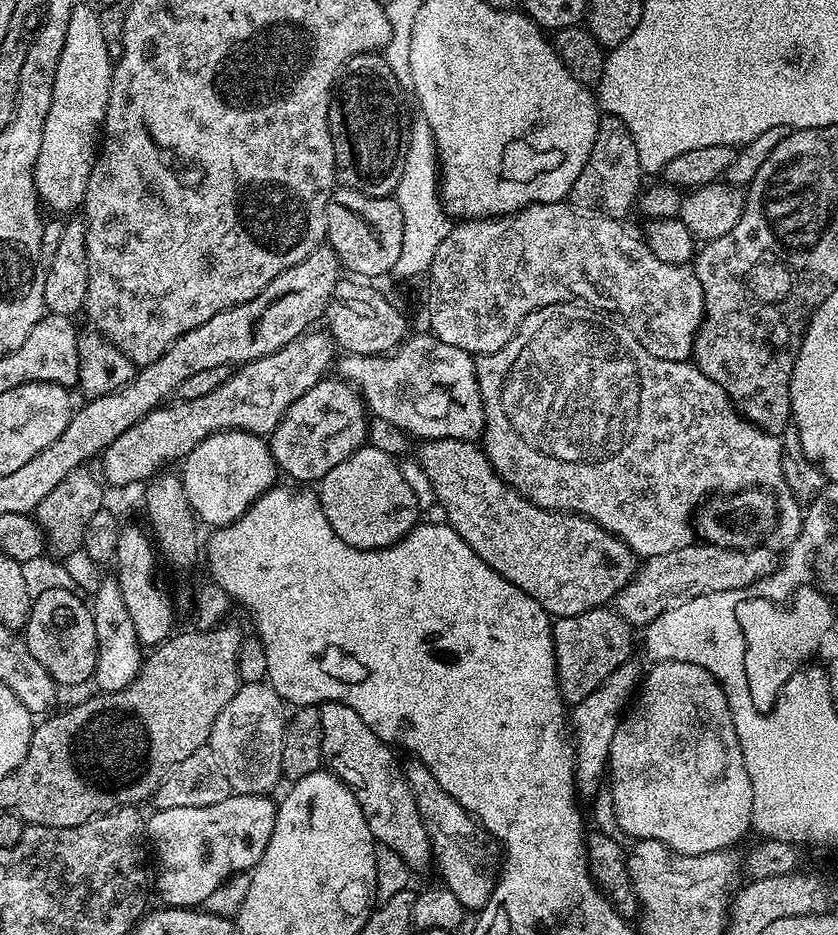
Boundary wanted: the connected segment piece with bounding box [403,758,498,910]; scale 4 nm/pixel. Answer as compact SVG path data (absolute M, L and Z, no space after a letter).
M412 758L409 761L409 764L403 765L404 777L408 780L414 802L426 826L426 834L432 843L434 868L440 871L440 876L444 879L441 880L443 887L451 890L465 910L484 908L492 891L496 889L498 879L498 852L489 833L481 828L476 817L471 816L457 800L450 798L450 794L446 794L442 786L438 786L438 778L430 774L430 770L421 760Z

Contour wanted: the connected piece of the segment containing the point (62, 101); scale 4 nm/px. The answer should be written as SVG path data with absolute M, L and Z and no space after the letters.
M84 2L77 3L74 14L70 14L70 26L66 30L66 46L62 46L62 58L58 58L58 74L54 74L50 114L46 114L46 126L42 130L42 150L38 150L38 162L34 166L37 197L56 212L72 212L75 208L77 211L84 203L86 182L96 161L98 137L102 132L108 105L113 67L114 61L109 58L106 41L102 39L99 11Z

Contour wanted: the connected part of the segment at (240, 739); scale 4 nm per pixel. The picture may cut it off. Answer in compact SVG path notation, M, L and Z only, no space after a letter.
M241 683L240 689L226 702L222 714L214 722L211 748L221 766L224 768L226 778L229 779L231 791L237 796L263 796L271 793L271 788L279 780L282 780L284 771L282 770L282 742L284 741L284 726L286 723L285 701L281 700L271 683L245 684Z

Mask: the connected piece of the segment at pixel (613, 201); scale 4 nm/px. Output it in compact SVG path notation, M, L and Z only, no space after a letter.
M601 115L590 158L586 166L582 166L582 174L578 174L572 187L571 203L589 214L611 216L613 220L623 221L624 215L634 208L641 195L640 179L642 173L638 162L638 146L634 146L630 130L626 130L624 123L616 116Z

